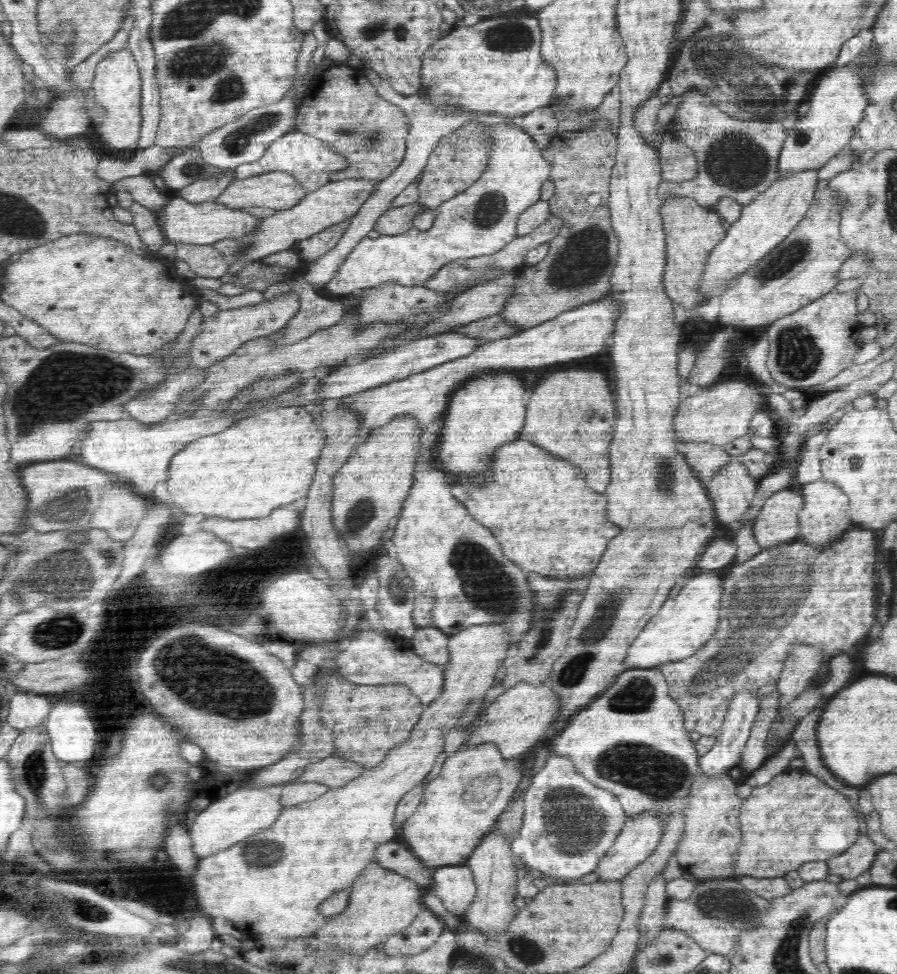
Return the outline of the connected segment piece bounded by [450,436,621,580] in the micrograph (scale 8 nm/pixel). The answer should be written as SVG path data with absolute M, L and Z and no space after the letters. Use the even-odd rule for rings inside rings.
M522 436L520 440L516 439L512 442L507 442L505 445L498 446L498 450L495 452L491 464L492 466L489 472L492 472L494 479L492 482L488 482L488 484L484 484L484 486L473 486L471 482L465 482L465 480L462 479L460 484L451 484L450 490L454 497L456 497L456 500L460 501L462 505L468 509L468 512L472 515L474 520L477 520L480 524L484 524L487 529L490 528L490 532L492 532L492 534L498 538L498 542L502 544L502 552L504 552L512 562L516 562L522 572L538 572L538 574L542 574L542 576L556 576L556 578L562 578L562 580L565 579L564 574L566 574L566 579L568 579L568 576L572 576L572 574L574 574L574 576L582 576L584 572L594 570L596 564L600 562L602 554L604 554L607 549L606 546L608 546L610 540L621 531L619 526L614 526L614 523L608 522L608 518L606 518L606 504L608 504L607 494L596 494L596 492L592 492L592 490L586 486L584 475L580 472L578 466L574 466L574 464L570 464L570 462L566 462L566 460L562 460L562 458L558 458L558 456L554 456L550 454L550 452L542 450L542 448L538 448L538 446L534 446L534 444L528 442L528 440L522 440Z

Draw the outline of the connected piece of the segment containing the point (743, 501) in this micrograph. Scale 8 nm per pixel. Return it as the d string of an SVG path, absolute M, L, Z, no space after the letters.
M731 457L730 464L718 470L705 487L717 522L729 527L738 522L748 512L758 486L759 478L750 476L746 467Z

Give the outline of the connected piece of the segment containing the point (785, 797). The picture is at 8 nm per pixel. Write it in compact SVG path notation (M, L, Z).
M804 768L787 770L776 775L768 784L756 786L750 796L741 802L739 820L742 843L737 850L738 858L734 862L733 873L737 878L744 875L756 878L783 877L790 870L797 870L805 862L827 861L848 850L858 840L858 834L863 833L862 818L858 818L848 798L842 796L838 790L826 786L822 780Z

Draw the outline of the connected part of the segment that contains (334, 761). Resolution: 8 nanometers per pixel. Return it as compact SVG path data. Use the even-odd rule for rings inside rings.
M330 755L321 761L310 763L296 778L300 782L320 782L328 788L346 786L350 780L358 778L366 768L360 763Z

